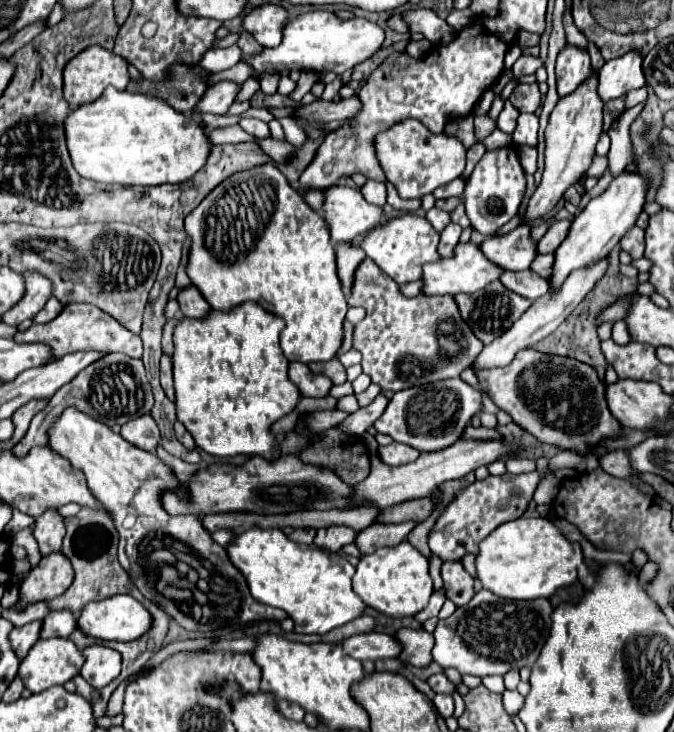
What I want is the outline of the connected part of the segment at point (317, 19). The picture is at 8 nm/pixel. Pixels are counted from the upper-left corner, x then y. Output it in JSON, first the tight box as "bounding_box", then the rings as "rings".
{"bounding_box":[243,11,385,79],"rings":[[[311,11],[305,13],[293,21],[289,21],[283,29],[283,41],[279,47],[273,49],[263,49],[261,55],[255,57],[243,57],[255,71],[257,79],[261,73],[281,73],[281,71],[315,71],[315,73],[345,73],[353,69],[355,65],[367,61],[373,57],[385,41],[385,31],[363,19],[363,17],[353,17],[353,19],[339,19],[335,13],[329,11]]]}

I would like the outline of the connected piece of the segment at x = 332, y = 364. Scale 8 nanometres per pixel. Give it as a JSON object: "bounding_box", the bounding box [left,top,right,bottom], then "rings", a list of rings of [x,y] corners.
{"bounding_box":[309,359,347,385],"rings":[[[331,359],[331,361],[327,361],[327,363],[313,363],[313,365],[309,365],[309,369],[315,371],[315,373],[323,373],[323,375],[327,375],[335,385],[347,381],[345,367],[341,365],[339,359]]]}

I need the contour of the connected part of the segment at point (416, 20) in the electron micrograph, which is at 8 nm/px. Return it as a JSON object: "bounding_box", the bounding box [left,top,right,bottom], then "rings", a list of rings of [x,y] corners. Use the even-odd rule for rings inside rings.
{"bounding_box":[403,9,455,45],"rings":[[[411,9],[403,13],[403,19],[409,23],[411,33],[421,33],[433,45],[447,45],[455,39],[455,29],[429,9]]]}

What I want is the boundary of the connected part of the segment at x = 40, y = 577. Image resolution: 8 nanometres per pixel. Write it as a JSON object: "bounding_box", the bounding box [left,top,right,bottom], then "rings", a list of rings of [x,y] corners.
{"bounding_box":[15,553,73,609],"rings":[[[51,553],[51,557],[43,557],[41,563],[25,577],[25,581],[19,587],[19,601],[15,603],[15,609],[25,609],[27,605],[39,603],[39,601],[51,601],[53,597],[63,595],[73,581],[73,567],[67,561],[63,553]]]}

